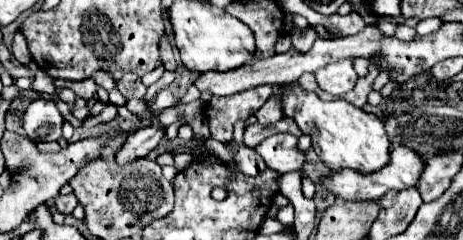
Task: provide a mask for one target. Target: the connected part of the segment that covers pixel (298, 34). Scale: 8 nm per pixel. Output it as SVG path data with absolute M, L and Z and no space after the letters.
M294 27L294 31L292 31L292 47L298 53L308 53L308 49L312 49L312 43L316 39L318 39L318 35L310 27L308 27L308 35L302 35L302 29L300 27Z

